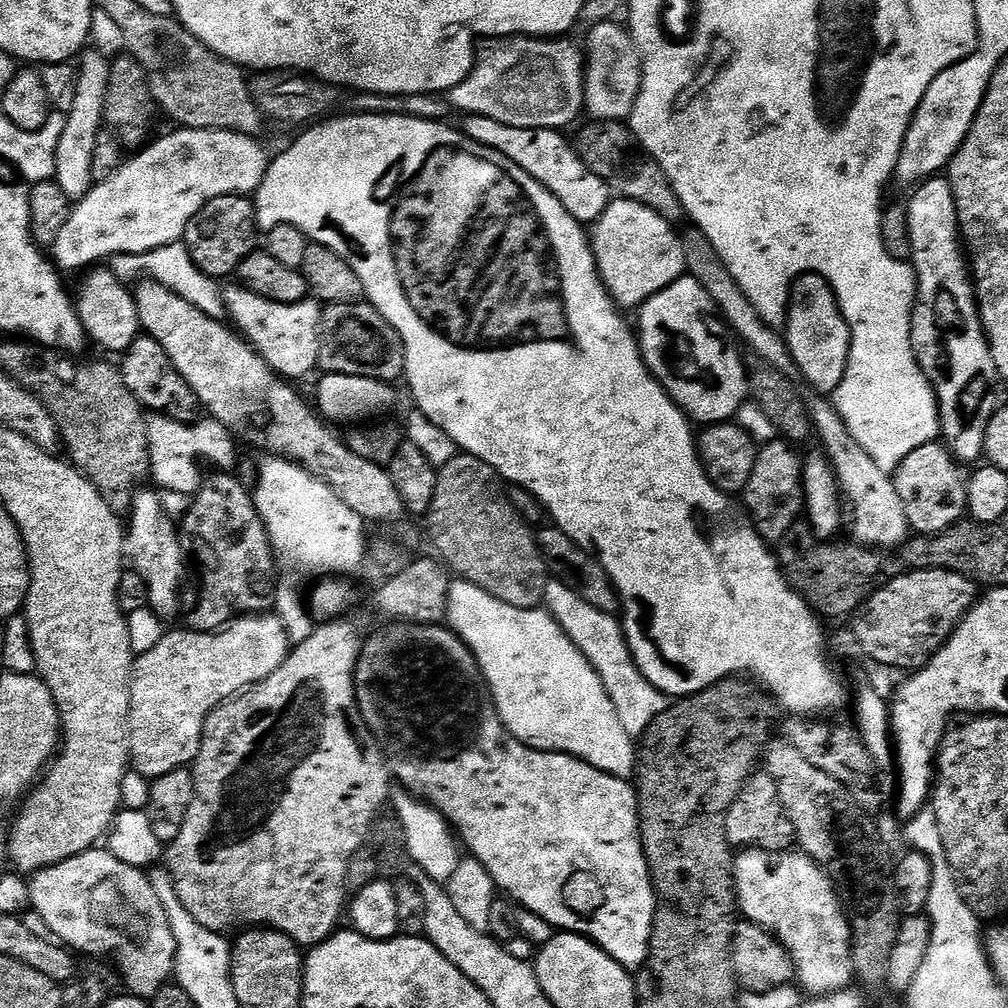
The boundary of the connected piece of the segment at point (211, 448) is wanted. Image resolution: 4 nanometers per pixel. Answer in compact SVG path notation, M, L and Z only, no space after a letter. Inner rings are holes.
M153 412L145 415L149 475L161 489L195 495L204 481L198 464L198 457L204 456L222 470L233 469L236 460L235 437L231 429L212 417L198 422L187 422L179 417ZM194 422L194 423L192 423ZM192 423L192 424L188 424Z

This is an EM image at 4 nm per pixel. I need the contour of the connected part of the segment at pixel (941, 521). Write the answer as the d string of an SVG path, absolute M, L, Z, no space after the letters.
M943 443L918 446L897 466L894 479L898 498L906 510L909 529L916 534L935 534L965 519L968 490L965 477L960 477L961 465Z

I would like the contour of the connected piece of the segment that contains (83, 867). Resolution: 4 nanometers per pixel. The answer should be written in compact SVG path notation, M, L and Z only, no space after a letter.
M93 846L87 852L80 852L76 856L31 873L28 895L31 907L36 907L37 914L49 928L47 931L61 945L77 953L85 952L88 956L96 956L92 958L112 956L113 962L116 963L115 971L118 976L120 971L120 976L128 987L125 989L131 995L151 998L163 984L173 979L176 971L174 930L170 930L166 906L162 906L158 894L154 894L151 875L145 869L122 862L122 858L108 851L107 847Z

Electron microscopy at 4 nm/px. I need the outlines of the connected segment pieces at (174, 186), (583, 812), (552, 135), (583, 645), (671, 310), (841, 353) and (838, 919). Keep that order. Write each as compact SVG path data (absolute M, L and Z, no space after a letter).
M183 126L175 129L169 136L164 136L161 140L153 139L147 146L141 147L136 157L125 159L116 171L110 175L103 177L99 182L93 183L92 188L86 195L75 201L70 218L66 218L66 222L62 226L62 230L58 230L58 234L54 238L54 242L50 246L50 256L54 261L57 269L64 268L80 268L94 260L96 262L104 262L104 259L115 258L121 254L125 256L143 256L146 252L153 252L156 248L161 248L167 244L174 244L184 239L184 231L188 225L188 220L194 218L194 214L198 214L198 210L215 196L230 196L233 194L252 194L259 188L262 178L266 174L270 163L270 156L264 153L264 148L259 144L255 135L230 128L185 128Z
M388 622L385 628L380 628L372 637L363 641L360 650L360 661L356 664L356 707L358 709L359 719L364 719L364 724L368 728L372 728L372 732L377 736L379 747L382 749L382 755L388 765L389 773L393 777L396 776L401 780L403 787L407 791L415 794L417 797L426 798L427 803L433 808L437 808L448 821L449 825L458 833L459 839L462 841L463 847L469 848L471 859L476 860L482 866L486 866L486 870L490 874L490 878L496 884L497 889L505 897L511 898L519 907L528 908L534 914L538 914L548 924L552 925L553 929L563 930L566 932L577 932L580 936L587 936L590 940L595 940L601 950L606 954L610 954L610 958L614 958L621 964L623 968L629 970L639 970L644 967L644 963L648 961L648 947L652 941L652 923L654 922L654 914L656 913L656 892L652 889L652 875L648 872L648 863L644 857L644 847L640 841L640 807L636 804L636 789L628 780L620 780L617 776L606 774L602 770L598 770L594 766L590 766L586 761L579 760L577 756L570 756L567 752L554 752L551 750L541 750L536 746L529 746L523 740L510 734L510 730L504 723L501 722L500 716L496 712L496 706L492 703L492 693L488 691L484 683L484 675L478 666L478 662L474 658L474 654L466 646L466 642L460 637L457 632L452 631L451 627L445 626L443 623L435 624L415 624L413 622Z
M468 114L463 119L462 131L464 135L470 137L474 142L485 144L502 154L506 154L506 158L510 158L510 162L522 166L522 170L526 170L526 174L530 174L530 178L534 178L539 184L546 186L546 190L550 190L550 194L554 194L554 198L558 198L558 202L562 202L562 206L566 206L568 213L580 224L585 226L595 224L596 219L608 209L610 203L608 184L598 174L590 170L574 147L573 141L571 139L568 141L563 136L565 134L563 131L555 128L507 124L504 120L495 120L489 116L473 116Z
M552 578L544 587L543 607L562 626L562 630L582 650L582 654L590 662L590 666L598 674L606 694L610 694L610 702L614 702L614 710L618 710L618 722L622 722L622 730L634 738L644 735L644 731L667 710L670 700L659 692L651 682L638 670L632 652L628 648L628 639L624 637L621 621L613 613L596 609L590 602L584 601L563 581Z
M685 274L644 301L638 315L638 343L644 365L689 421L700 426L731 421L750 396L746 360L724 337L726 328L717 319L710 294L693 276Z
M805 272L796 277L788 294L788 307L786 307L784 337L792 360L796 364L799 375L814 388L817 395L833 395L845 376L845 368L849 360L849 346L851 336L848 324L840 310L840 305L833 294L832 288L824 278L815 272Z
M748 846L745 849L745 852L737 851L734 856L736 902L743 919L762 926L780 941L790 954L795 979L805 993L820 996L849 987L854 980L852 928L848 925L844 906L828 873L799 850L769 850L763 846Z

